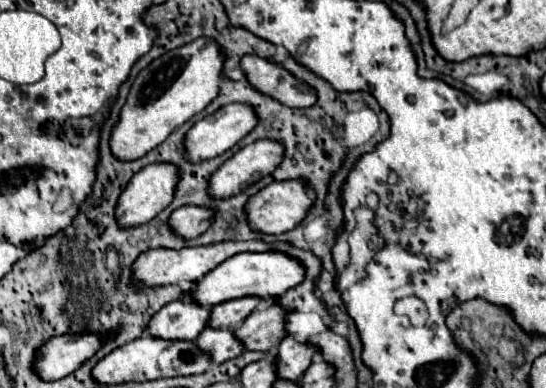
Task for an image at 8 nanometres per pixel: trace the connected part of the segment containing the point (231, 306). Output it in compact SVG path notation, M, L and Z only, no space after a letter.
M241 297L233 301L225 301L213 307L213 321L209 321L209 327L213 329L237 329L241 321L257 307L261 299L259 297Z

